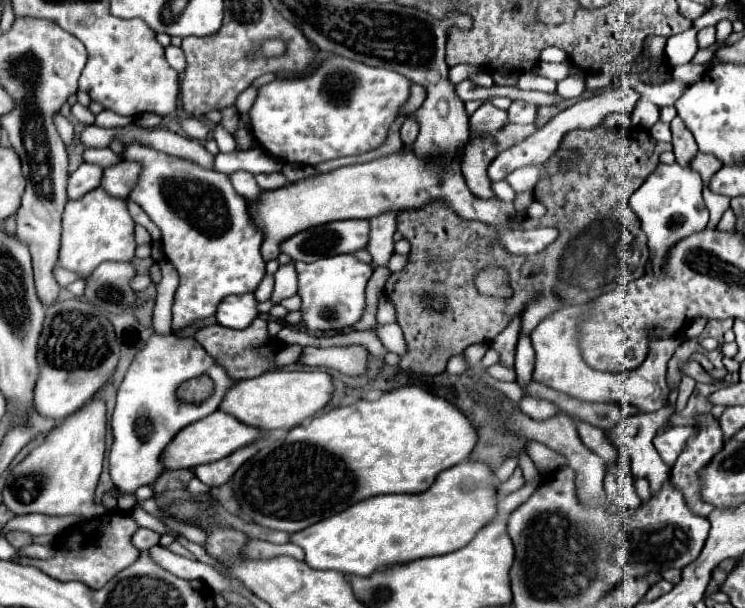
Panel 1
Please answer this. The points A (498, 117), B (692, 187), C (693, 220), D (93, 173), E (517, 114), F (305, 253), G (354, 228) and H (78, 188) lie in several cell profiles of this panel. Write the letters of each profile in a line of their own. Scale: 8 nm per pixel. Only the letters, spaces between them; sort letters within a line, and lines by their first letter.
A
B C
D H
E
F G

